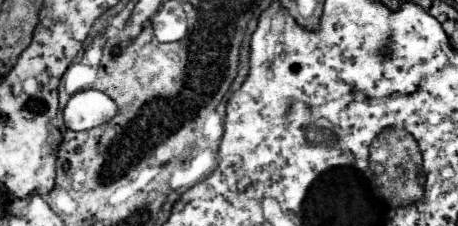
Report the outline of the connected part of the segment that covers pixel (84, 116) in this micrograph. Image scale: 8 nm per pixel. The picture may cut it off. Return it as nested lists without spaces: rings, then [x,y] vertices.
[[[78,92],[64,108],[64,124],[68,130],[82,132],[106,124],[114,118],[116,106],[102,92]]]

